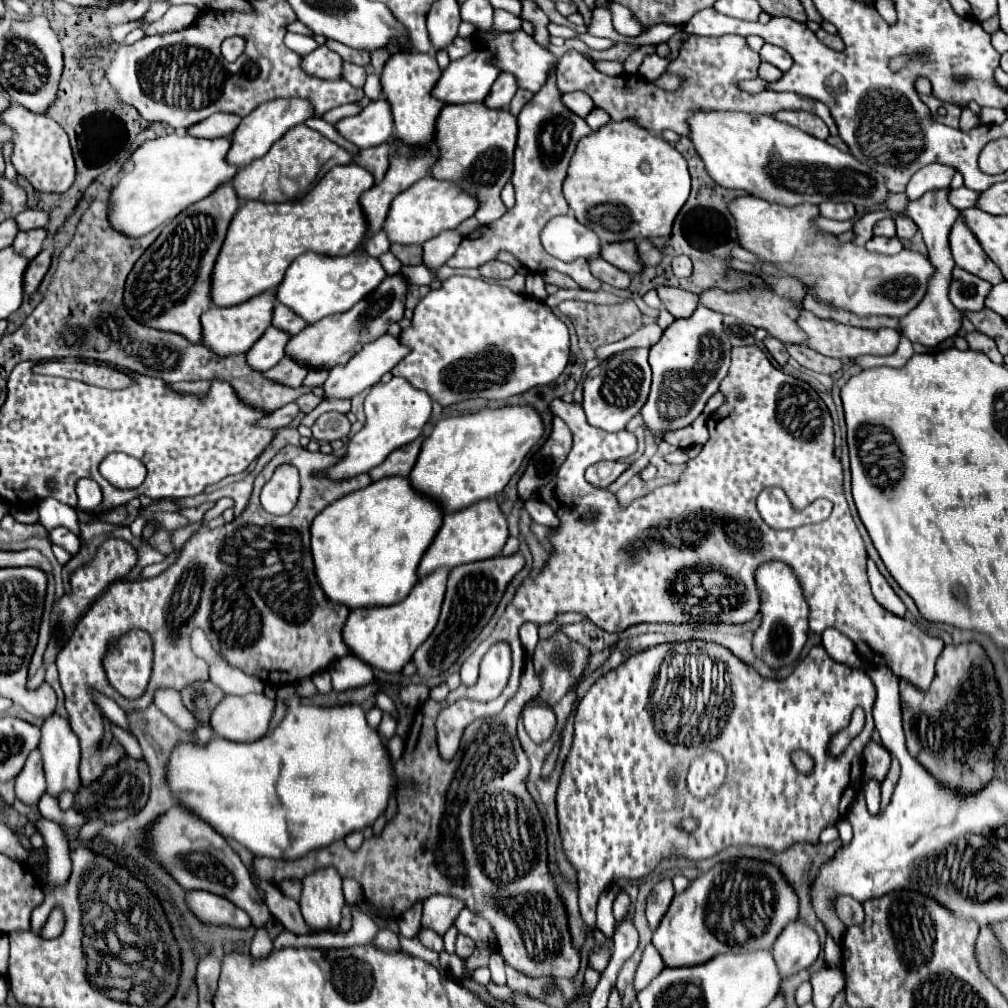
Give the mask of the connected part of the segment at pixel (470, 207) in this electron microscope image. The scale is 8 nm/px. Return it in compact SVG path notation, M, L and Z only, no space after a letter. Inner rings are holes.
M425 177L411 185L407 191L403 191L399 197L395 197L395 201L389 207L383 231L387 233L387 239L391 243L423 245L427 239L433 239L441 231L455 229L461 221L469 219L475 213L475 209L477 201L453 183Z

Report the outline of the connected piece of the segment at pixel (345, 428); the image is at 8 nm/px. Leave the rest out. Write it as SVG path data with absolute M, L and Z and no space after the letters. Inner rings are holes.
M323 413L311 429L313 429L313 439L331 443L335 439L345 439L351 431L351 423L343 413Z

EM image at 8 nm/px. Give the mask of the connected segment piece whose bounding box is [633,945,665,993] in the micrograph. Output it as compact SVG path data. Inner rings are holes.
M647 945L641 957L641 963L635 971L635 979L633 979L633 987L635 993L639 993L641 989L645 989L649 985L649 981L665 967L665 963L661 961L661 955L657 953L657 949L653 945Z

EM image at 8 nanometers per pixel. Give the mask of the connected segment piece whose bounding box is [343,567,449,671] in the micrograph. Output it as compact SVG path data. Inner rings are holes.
M437 569L435 573L419 579L419 583L411 589L411 593L389 607L363 607L353 609L343 627L343 641L353 651L355 657L363 659L367 665L381 671L399 671L405 663L411 661L411 655L417 647L431 635L439 609L445 595L445 581L449 569Z

